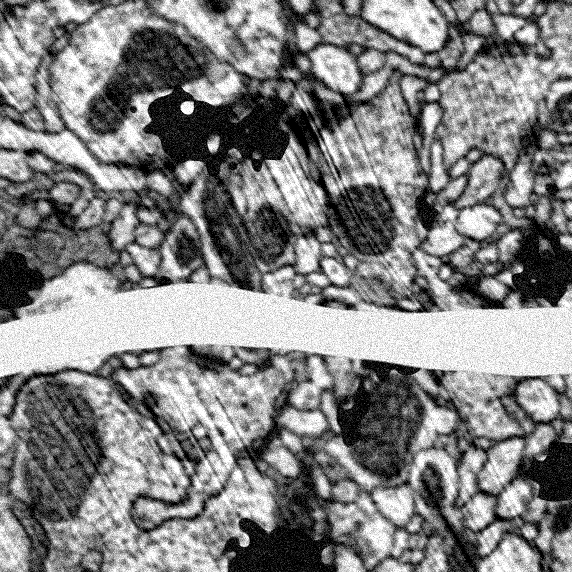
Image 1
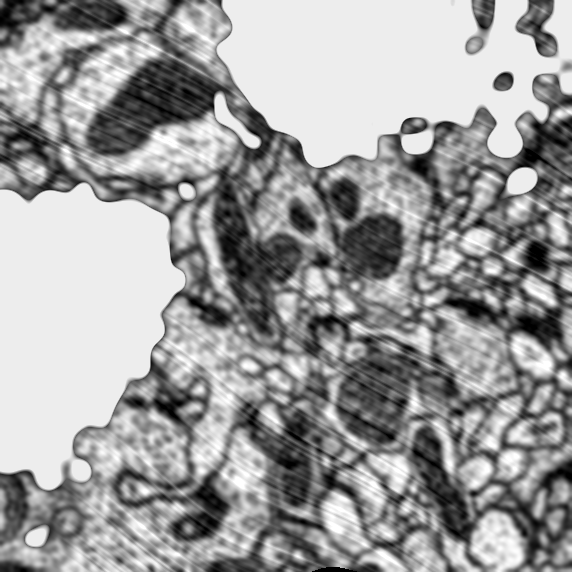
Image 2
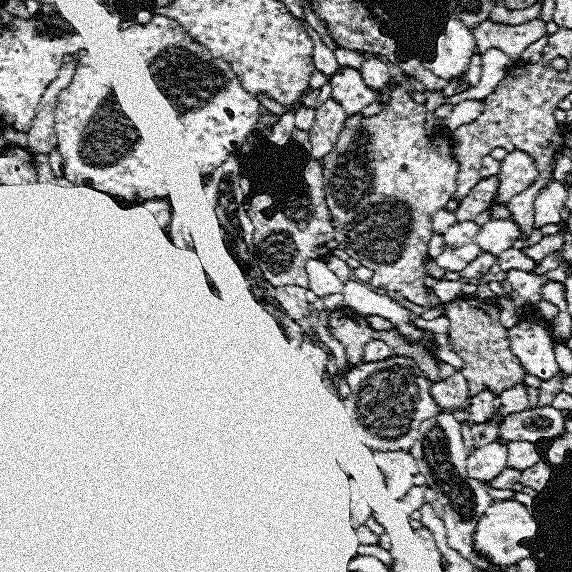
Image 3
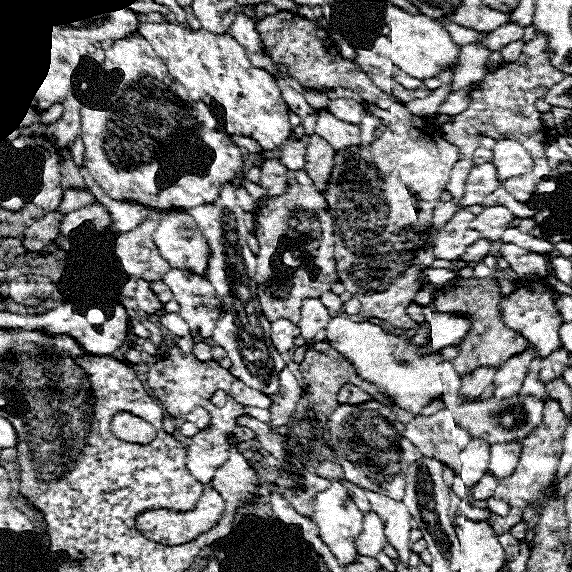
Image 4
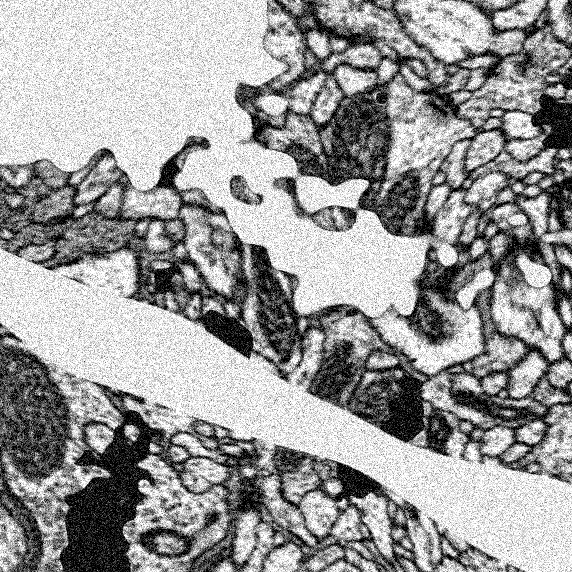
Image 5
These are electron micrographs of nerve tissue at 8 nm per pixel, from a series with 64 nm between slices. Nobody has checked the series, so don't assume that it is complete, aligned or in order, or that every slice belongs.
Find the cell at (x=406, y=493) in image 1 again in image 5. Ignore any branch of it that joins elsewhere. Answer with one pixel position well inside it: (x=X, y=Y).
(x=374, y=513)

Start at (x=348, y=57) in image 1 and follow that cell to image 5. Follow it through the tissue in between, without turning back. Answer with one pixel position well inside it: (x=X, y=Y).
(x=352, y=81)

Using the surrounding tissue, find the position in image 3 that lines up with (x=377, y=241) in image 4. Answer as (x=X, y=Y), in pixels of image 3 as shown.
(x=370, y=211)

